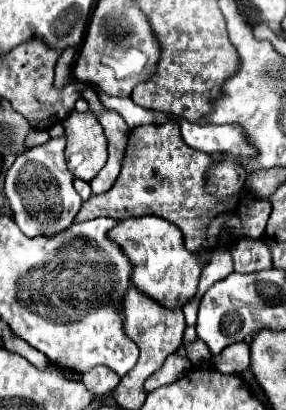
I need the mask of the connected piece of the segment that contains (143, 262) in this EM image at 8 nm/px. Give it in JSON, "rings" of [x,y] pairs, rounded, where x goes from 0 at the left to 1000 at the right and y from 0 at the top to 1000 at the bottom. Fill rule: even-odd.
{"rings":[[[535,524],[465,529],[465,534],[416,539],[416,549],[395,563],[381,563],[381,578],[402,593],[416,593],[423,607],[444,617],[451,637],[472,641],[465,690],[486,710],[591,749],[640,744],[682,720],[710,641],[682,617],[647,612],[640,573],[626,554]]]}

